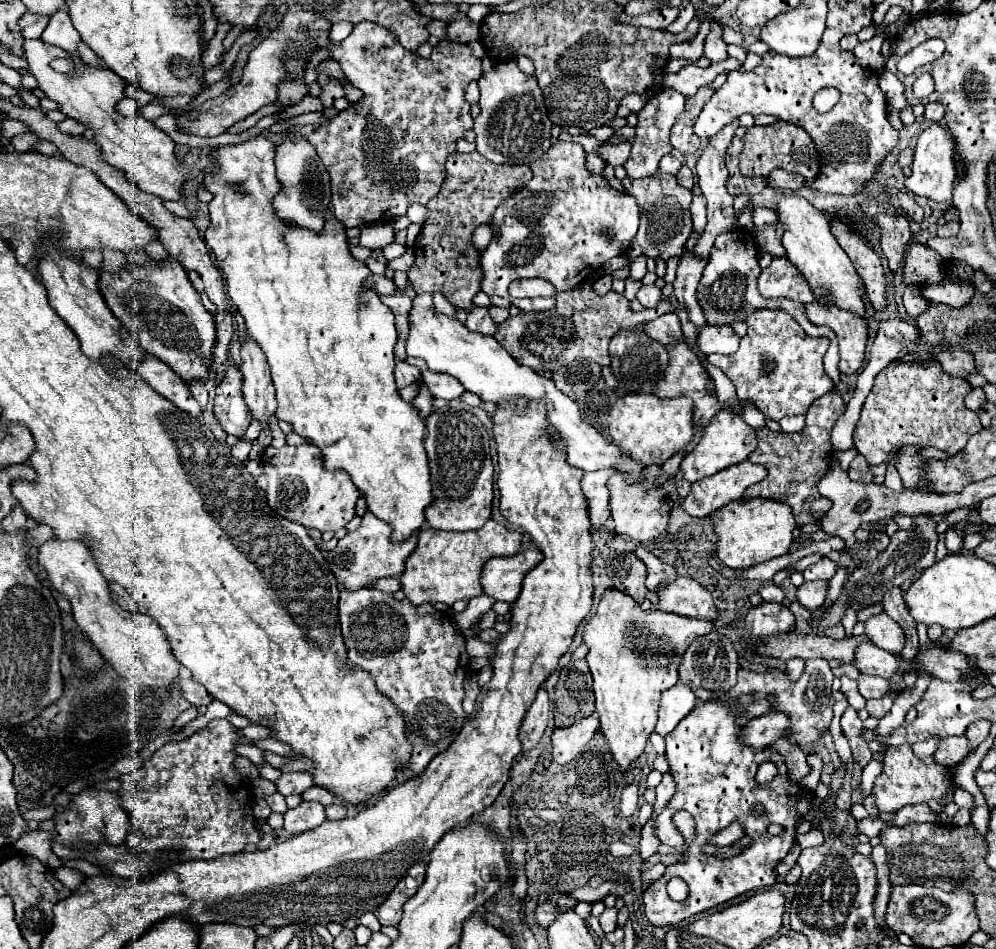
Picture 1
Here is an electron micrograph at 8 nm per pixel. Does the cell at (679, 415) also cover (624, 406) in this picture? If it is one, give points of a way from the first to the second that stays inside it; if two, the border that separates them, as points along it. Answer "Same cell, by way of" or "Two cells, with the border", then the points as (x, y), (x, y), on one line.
Same cell, by way of (679, 416), (642, 422)

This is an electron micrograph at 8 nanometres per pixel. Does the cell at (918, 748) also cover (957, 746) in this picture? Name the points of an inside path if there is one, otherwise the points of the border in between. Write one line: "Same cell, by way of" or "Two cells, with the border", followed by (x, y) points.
Two cells, with the border (933, 756), (933, 753), (935, 753), (936, 748), (939, 746), (939, 740)

